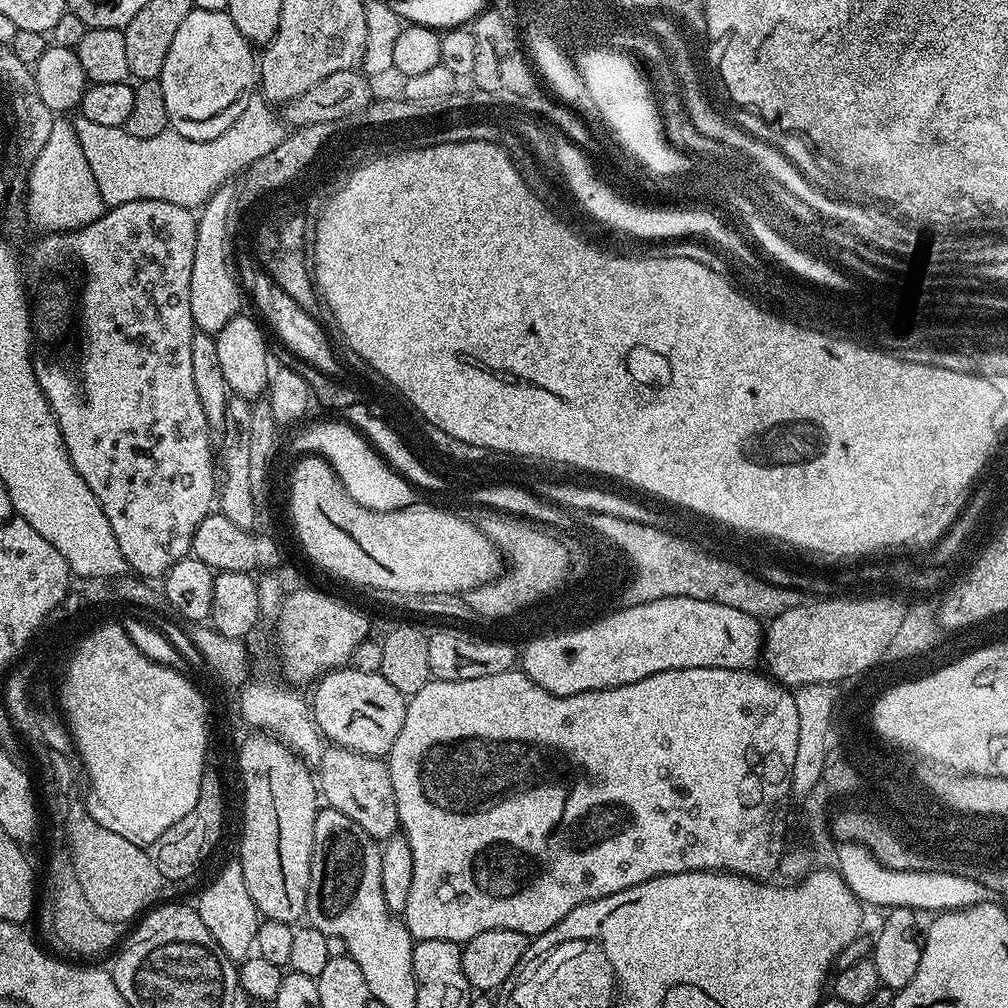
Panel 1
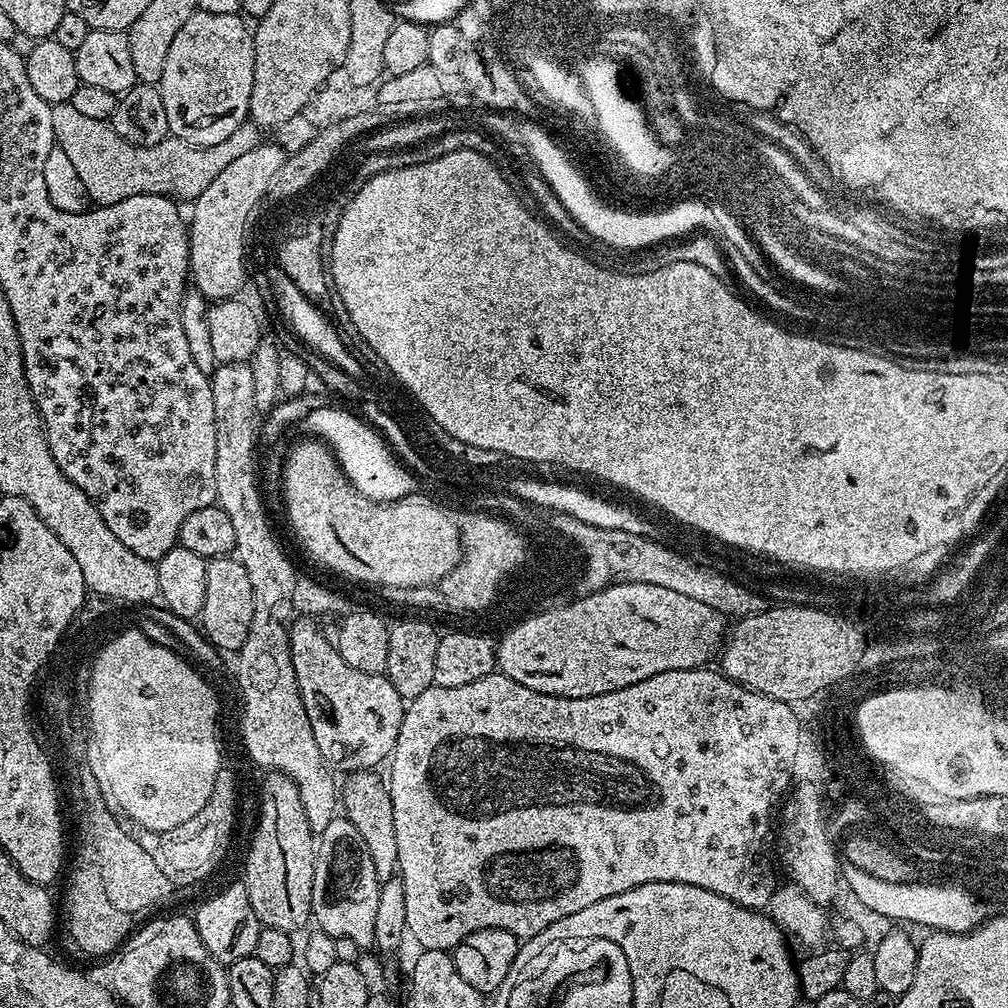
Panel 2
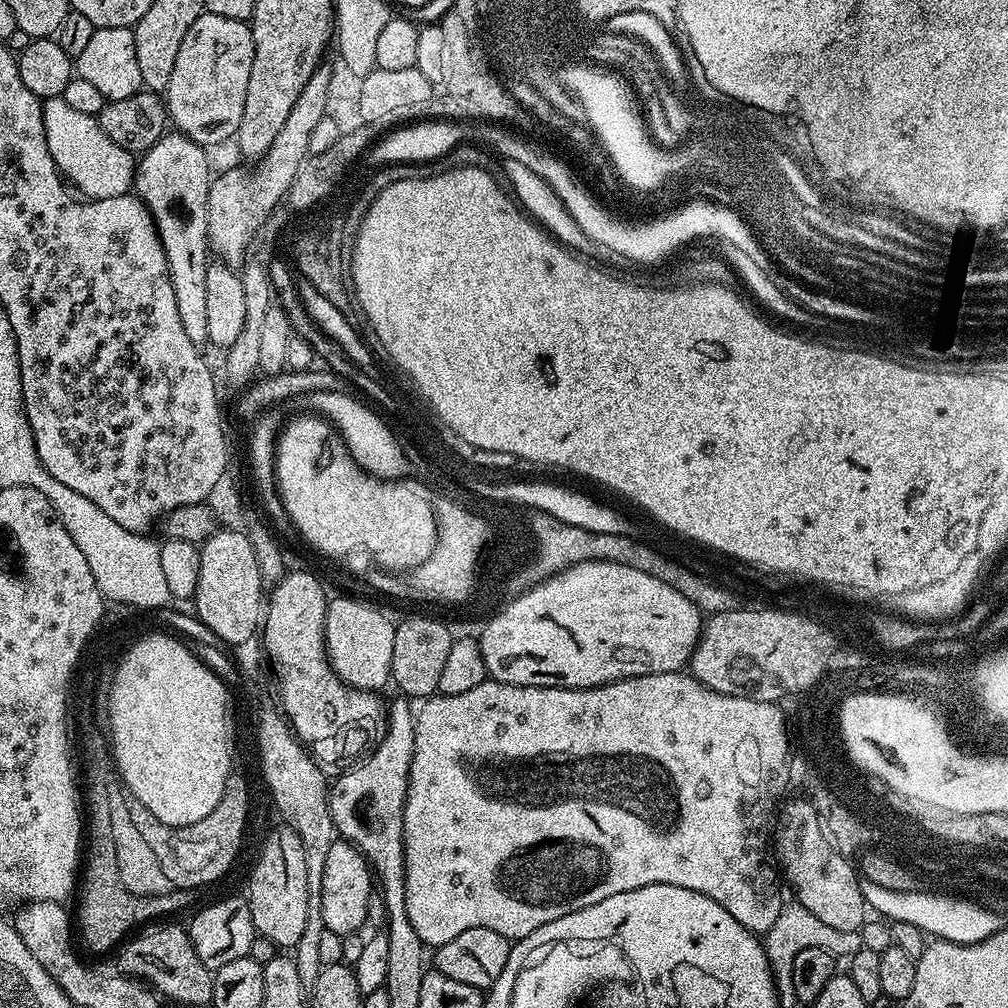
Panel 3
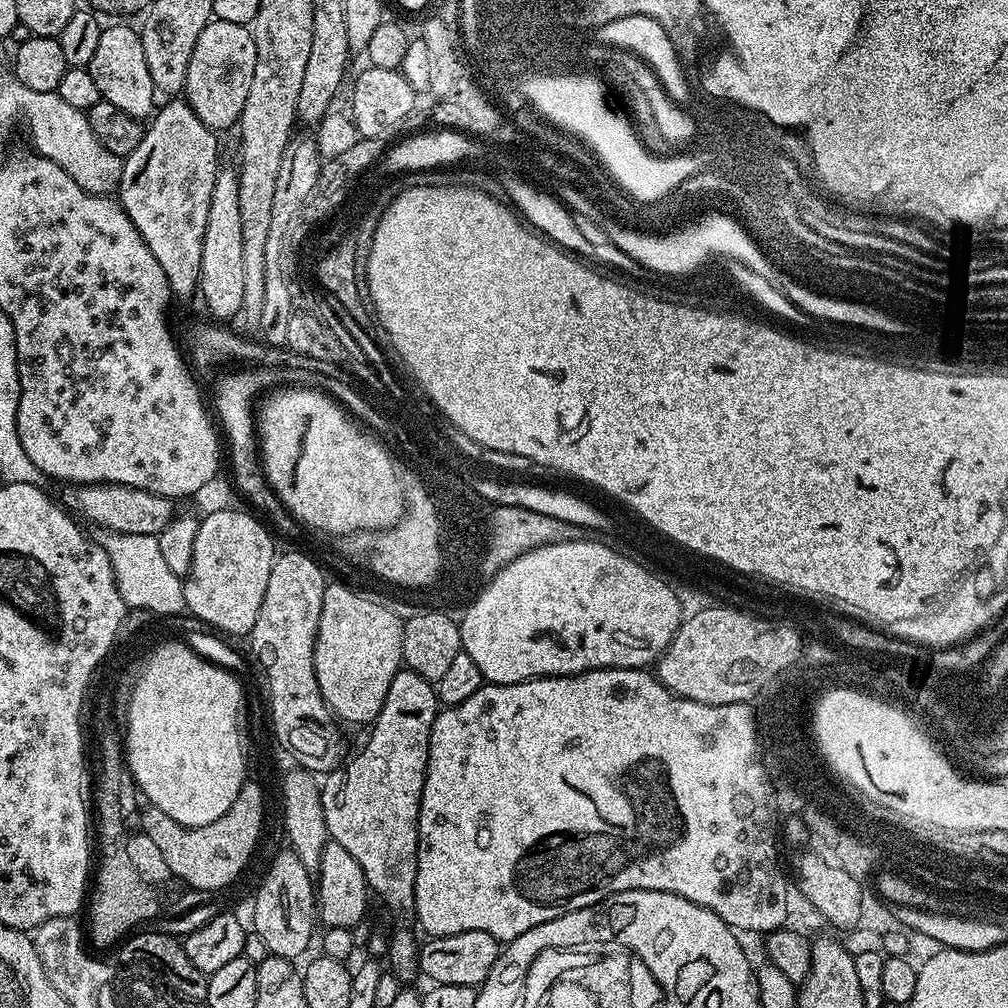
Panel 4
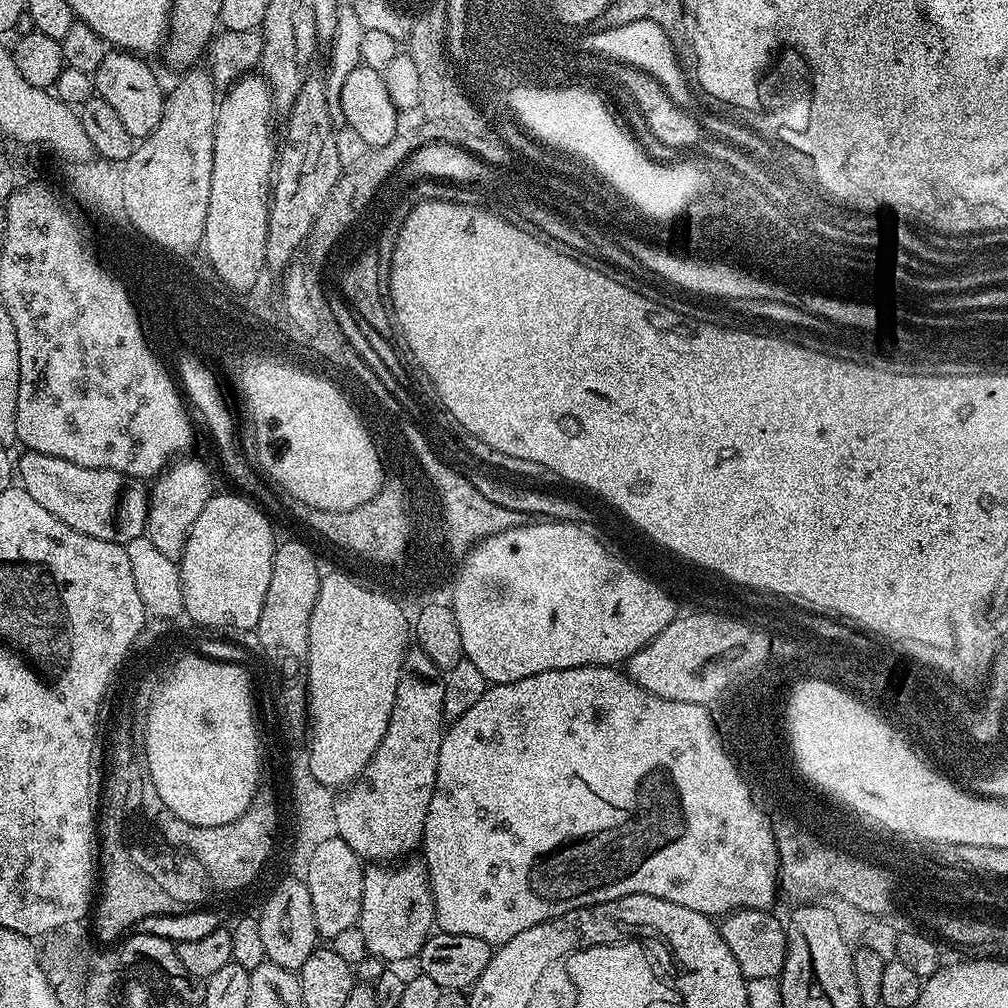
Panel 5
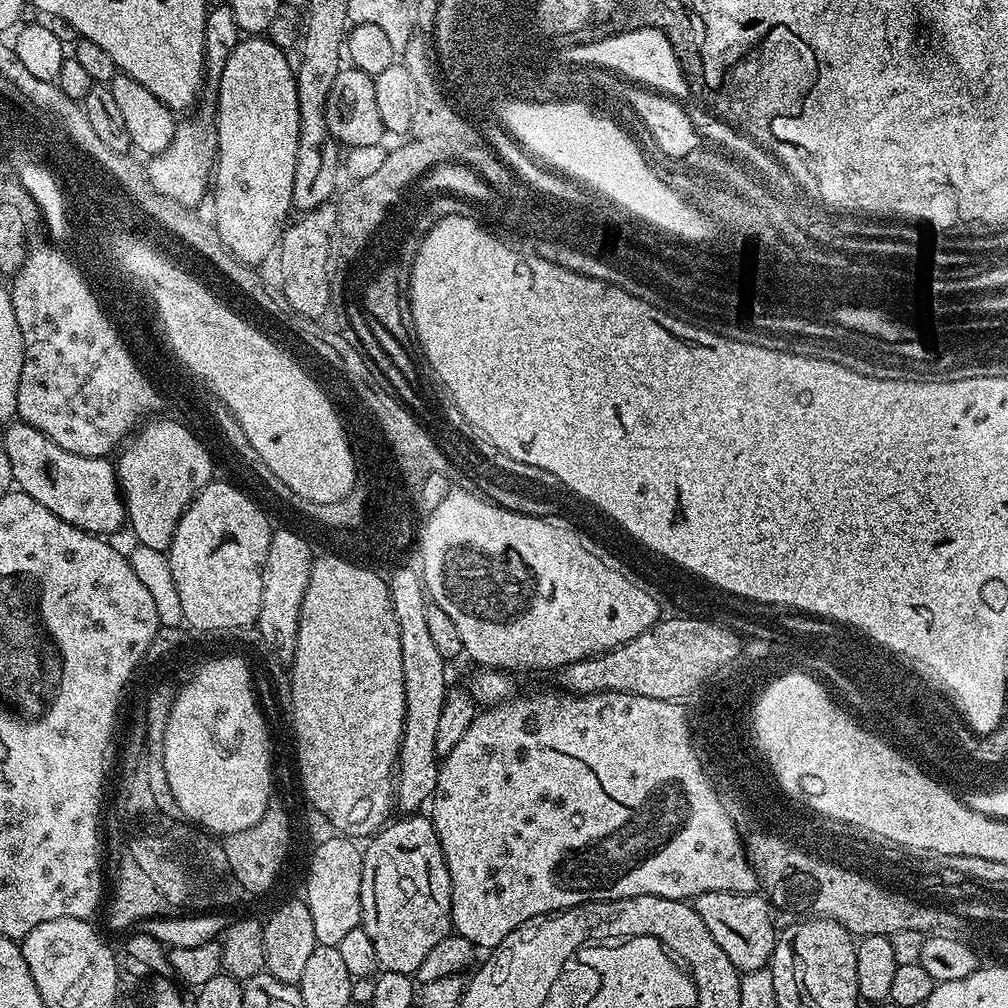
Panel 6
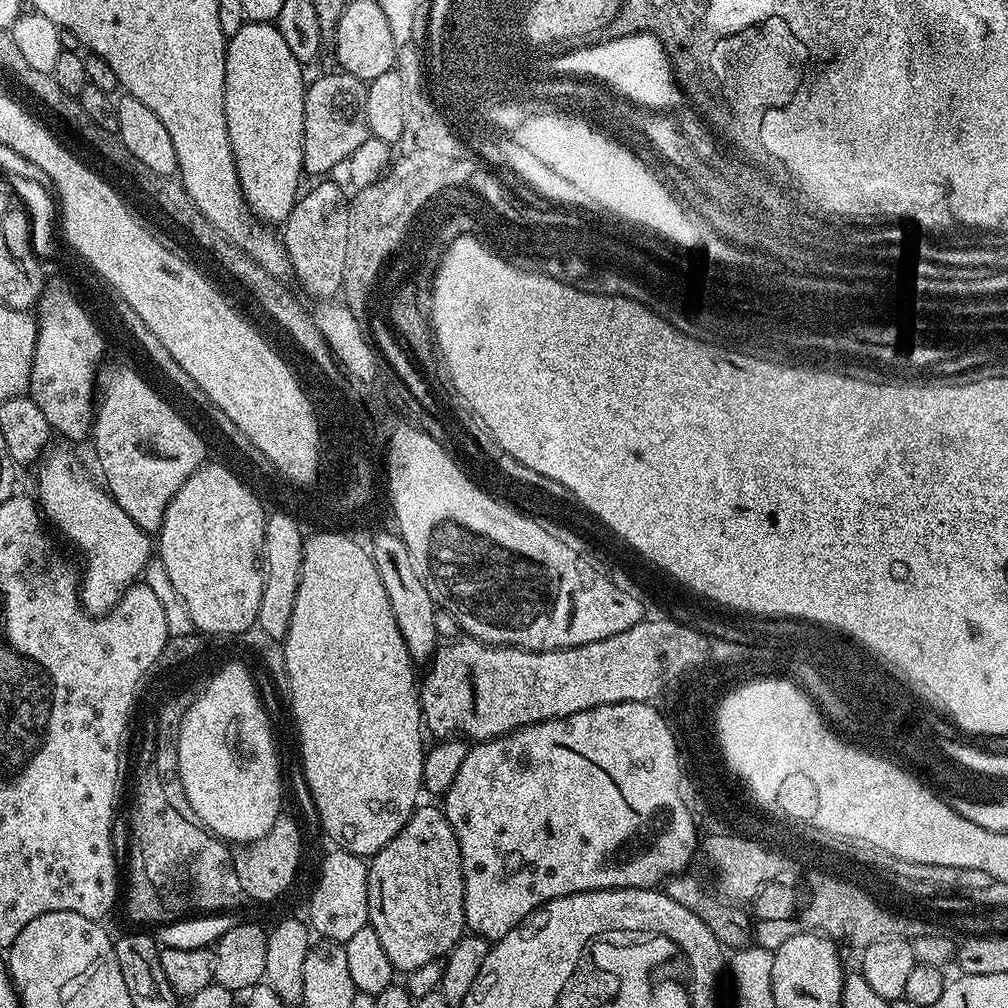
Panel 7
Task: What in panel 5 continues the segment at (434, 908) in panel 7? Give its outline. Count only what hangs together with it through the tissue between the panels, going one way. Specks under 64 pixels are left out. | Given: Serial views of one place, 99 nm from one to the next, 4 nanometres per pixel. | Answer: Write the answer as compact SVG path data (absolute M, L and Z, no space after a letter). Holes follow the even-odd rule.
M410 861L372 864L363 871L361 877L356 927L362 931L368 952L390 964L417 957L435 925L427 868L423 861Z

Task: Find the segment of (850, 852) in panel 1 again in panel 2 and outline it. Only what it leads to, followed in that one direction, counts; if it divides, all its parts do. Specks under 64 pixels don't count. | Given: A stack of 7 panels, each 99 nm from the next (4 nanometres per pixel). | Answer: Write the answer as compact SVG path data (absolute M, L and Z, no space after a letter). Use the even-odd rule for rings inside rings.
M845 863L841 877L853 896L868 910L892 919L892 922L906 920L914 924L924 924L930 930L944 932L969 932L985 922L989 917L988 906L981 895L967 887L944 882L916 881L911 883L886 882L868 872ZM976 896L976 897L975 897ZM979 896L979 897L978 897ZM984 900L984 901L983 901Z

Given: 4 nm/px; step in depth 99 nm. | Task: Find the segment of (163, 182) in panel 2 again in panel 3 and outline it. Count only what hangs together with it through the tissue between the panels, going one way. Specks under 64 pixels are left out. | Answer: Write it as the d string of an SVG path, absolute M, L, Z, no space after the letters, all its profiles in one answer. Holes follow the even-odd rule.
M63 98L43 101L44 133L48 139L50 158L56 169L73 189L77 188L89 200L105 200L129 195L136 179L137 157L122 150L102 130L99 119L90 114L81 114L66 103Z

